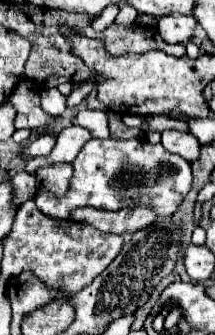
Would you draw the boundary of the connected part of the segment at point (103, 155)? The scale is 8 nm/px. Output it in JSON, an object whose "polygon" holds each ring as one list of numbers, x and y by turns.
{"polygon":[[93,138,83,146,79,156,75,158,73,170,75,172,71,178,71,188,65,194,65,198,57,200,51,194,35,196,35,202,43,214,51,218,69,218,69,210,79,208,79,206,93,206,101,210,121,210,127,206,143,204,143,206,151,206,161,218,161,216,171,216,191,188,191,164,183,160,181,156,167,152,161,144,149,144,145,138,135,138,135,140,125,140,125,142,117,142,111,138,107,140]]}

